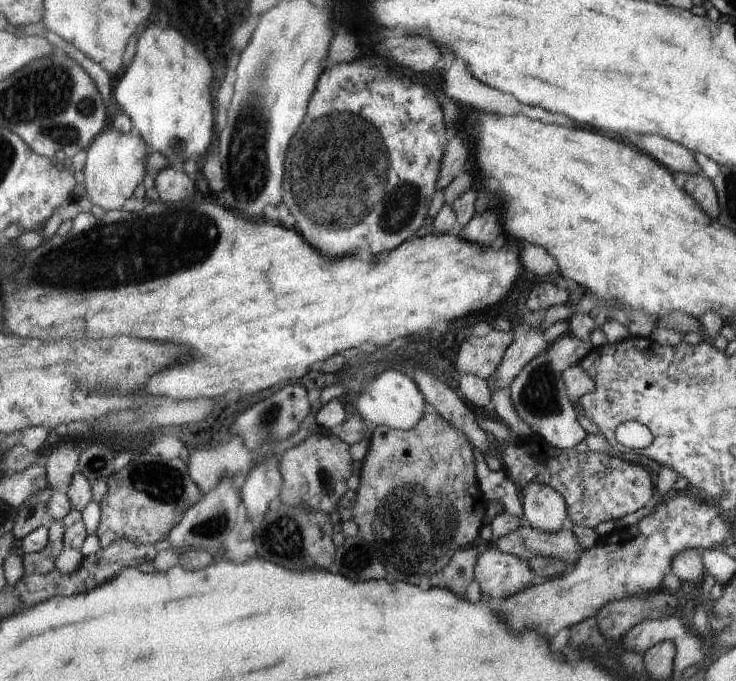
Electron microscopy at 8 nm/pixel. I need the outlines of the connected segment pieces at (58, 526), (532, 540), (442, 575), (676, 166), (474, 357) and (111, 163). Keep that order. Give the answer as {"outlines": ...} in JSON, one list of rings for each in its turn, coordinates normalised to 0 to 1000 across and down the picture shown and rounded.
{"outlines":[[[[72,764],[65,774],[67,797],[49,814],[30,814],[34,843],[38,846],[61,844],[75,836],[76,819],[86,809],[90,777],[80,764]]],[[[719,771],[677,790],[674,806],[702,816],[712,825],[728,818],[761,819],[773,834],[785,825],[795,808],[776,778],[736,781]]],[[[641,802],[620,808],[611,825],[584,850],[584,860],[602,863],[630,880],[633,866],[645,850],[645,830],[651,819]]],[[[872,197],[865,206],[867,217],[872,217],[880,229],[891,233],[914,256],[952,256],[951,244],[946,238],[939,220],[913,206],[905,206],[898,200]]],[[[670,482],[655,496],[630,501],[624,512],[620,542],[625,549],[647,549],[658,558],[674,549],[685,517],[698,502],[698,485],[677,486]]],[[[159,191],[136,194],[117,222],[114,251],[114,279],[117,291],[133,313],[166,308],[167,302],[198,258],[198,232],[204,229],[197,216],[200,210],[183,194],[174,197]]]]}

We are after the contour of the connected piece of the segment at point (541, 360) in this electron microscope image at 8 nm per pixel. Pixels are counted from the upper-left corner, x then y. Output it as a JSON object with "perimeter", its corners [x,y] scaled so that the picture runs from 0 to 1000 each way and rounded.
{"perimeter":[[[773,490],[764,492],[717,532],[693,567],[693,587],[701,608],[720,626],[726,640],[738,643],[751,656],[780,659],[783,652],[796,646],[798,634],[788,624],[781,596],[772,584],[764,546],[776,536],[787,536],[804,511],[803,502],[785,499]]]}

